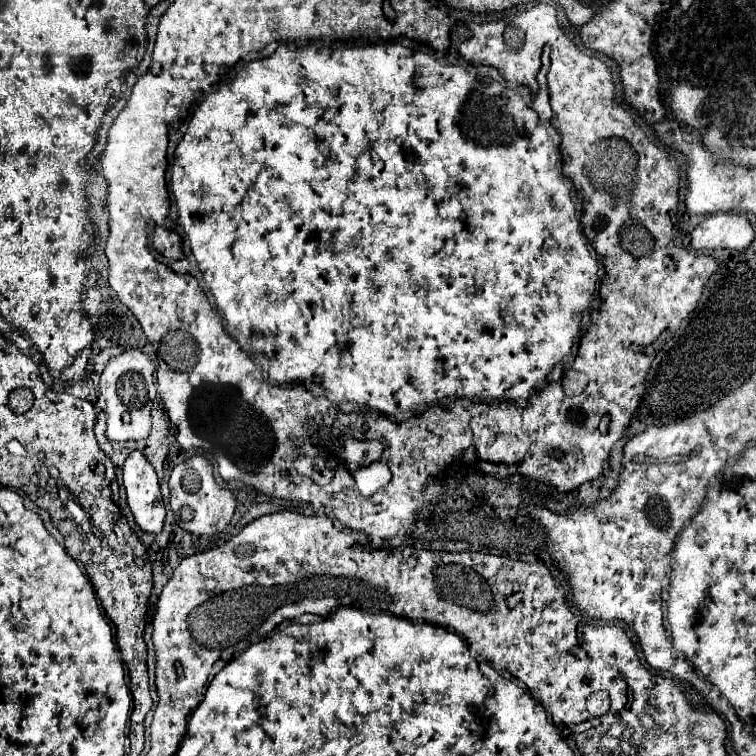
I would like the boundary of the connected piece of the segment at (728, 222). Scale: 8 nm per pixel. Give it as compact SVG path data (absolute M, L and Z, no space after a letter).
M717 212L709 214L693 232L691 246L695 250L745 250L755 238L751 222L743 214Z

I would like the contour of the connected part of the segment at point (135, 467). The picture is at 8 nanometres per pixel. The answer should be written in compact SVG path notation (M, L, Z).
M139 450L131 452L123 464L123 486L137 526L145 532L159 534L165 522L159 480L157 472Z

